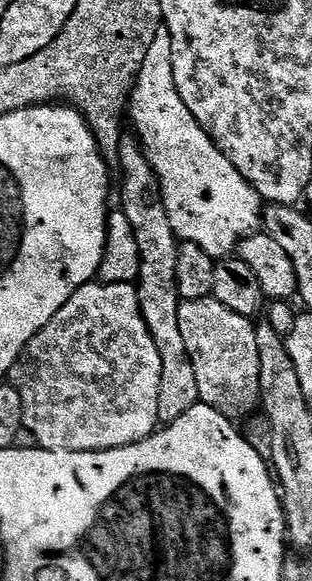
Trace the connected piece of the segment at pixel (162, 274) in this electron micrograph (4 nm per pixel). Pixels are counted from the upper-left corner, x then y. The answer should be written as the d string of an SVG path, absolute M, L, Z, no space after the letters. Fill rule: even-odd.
M123 135L116 164L117 167L122 167L120 211L128 218L128 226L132 226L136 246L140 248L140 270L136 281L138 302L152 342L156 342L156 350L160 350L162 377L158 387L158 422L159 425L165 426L176 422L180 414L188 414L192 406L200 403L196 370L192 370L190 355L184 346L184 337L180 334L180 297L176 286L176 258L180 241L168 222L160 182L144 154L137 135Z

